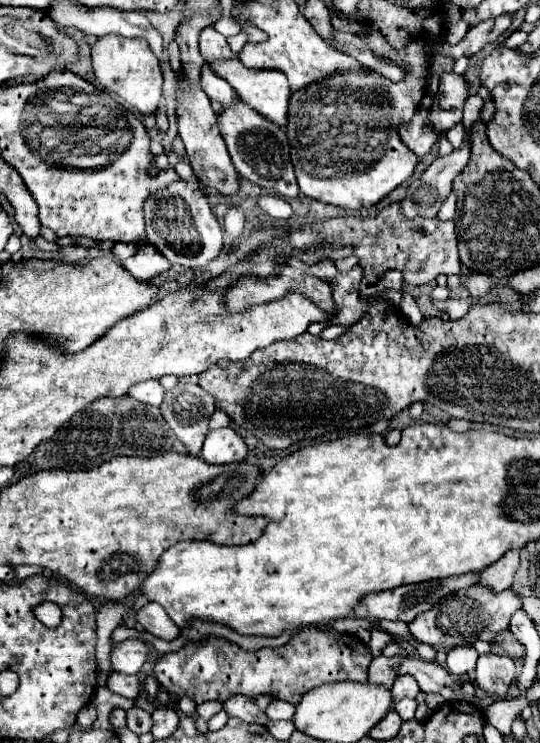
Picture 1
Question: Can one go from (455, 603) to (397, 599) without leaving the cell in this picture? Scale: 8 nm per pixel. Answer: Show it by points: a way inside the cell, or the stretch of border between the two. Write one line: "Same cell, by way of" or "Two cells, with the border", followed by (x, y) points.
Two cells, with the border (408, 624), (412, 623), (413, 619), (417, 618), (417, 615), (432, 609), (447, 595), (451, 595), (455, 591), (469, 590), (471, 587), (481, 584)

